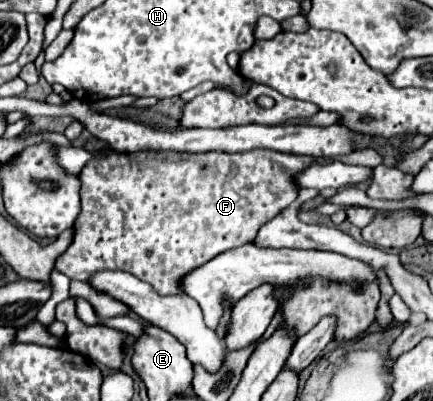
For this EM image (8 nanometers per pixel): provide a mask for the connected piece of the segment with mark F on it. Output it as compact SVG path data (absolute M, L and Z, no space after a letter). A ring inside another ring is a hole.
M89 138L83 146L87 152L99 152L99 158L93 158L85 164L85 168L79 174L81 180L81 214L77 216L75 224L73 224L73 242L71 246L57 258L55 268L63 274L67 274L71 280L87 280L91 278L91 274L95 274L97 270L125 270L129 274L133 274L135 278L141 278L143 282L149 282L159 294L181 294L181 290L177 290L177 278L181 278L181 274L189 274L189 270L201 266L203 262L213 260L215 256L219 256L225 250L231 248L239 248L247 242L251 242L257 236L257 230L269 222L269 218L275 218L281 210L285 210L289 204L293 204L297 200L297 192L299 186L295 182L297 174L303 172L307 166L311 166L313 162L317 164L329 164L329 162L343 162L343 164L357 164L357 166L369 166L375 168L381 164L381 156L373 150L359 150L359 152L351 152L345 156L299 156L299 154L287 154L287 152L275 152L275 150L263 150L263 148L255 148L255 150L247 150L247 152L219 152L219 150L209 150L209 152L201 152L201 154L191 154L191 152L171 152L171 150L161 150L161 152L153 152L153 150L139 150L139 152L117 152L111 150L105 142L97 140L97 138Z

